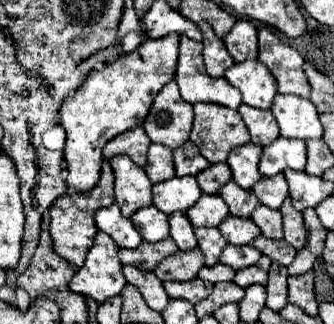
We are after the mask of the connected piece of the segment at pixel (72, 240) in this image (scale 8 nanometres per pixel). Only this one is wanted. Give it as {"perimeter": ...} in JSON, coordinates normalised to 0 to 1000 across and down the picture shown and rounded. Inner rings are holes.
{"perimeter":[[[311,497],[305,503],[305,546],[299,546],[293,571],[275,590],[263,590],[263,596],[204,596],[204,602],[186,602],[150,639],[150,670],[156,670],[150,731],[156,731],[156,750],[162,750],[168,787],[180,787],[216,824],[240,824],[251,812],[251,793],[257,793],[269,756],[281,750],[287,719],[293,719],[293,707],[281,694],[281,657],[287,657],[287,645],[323,639],[335,627],[341,627],[341,540],[335,540],[329,503]]]}

